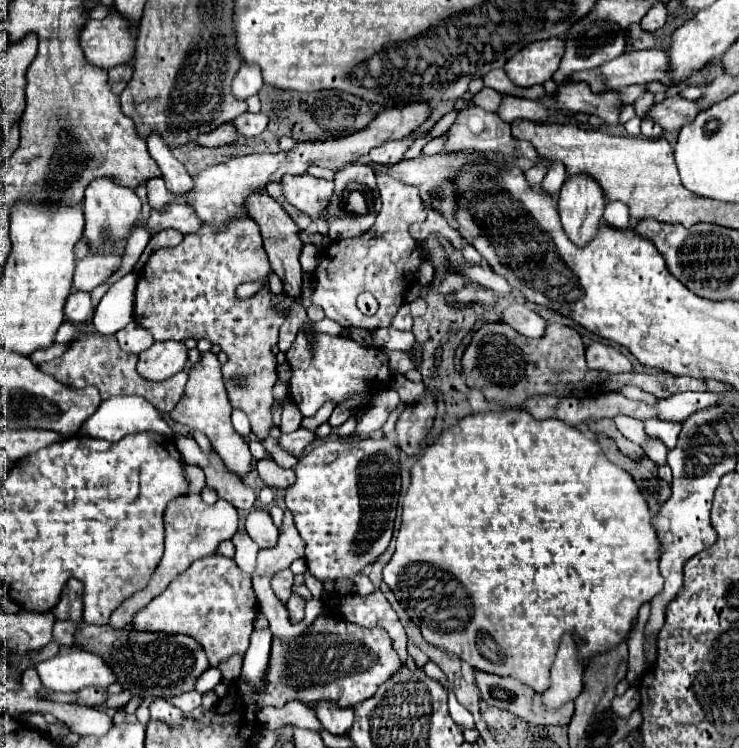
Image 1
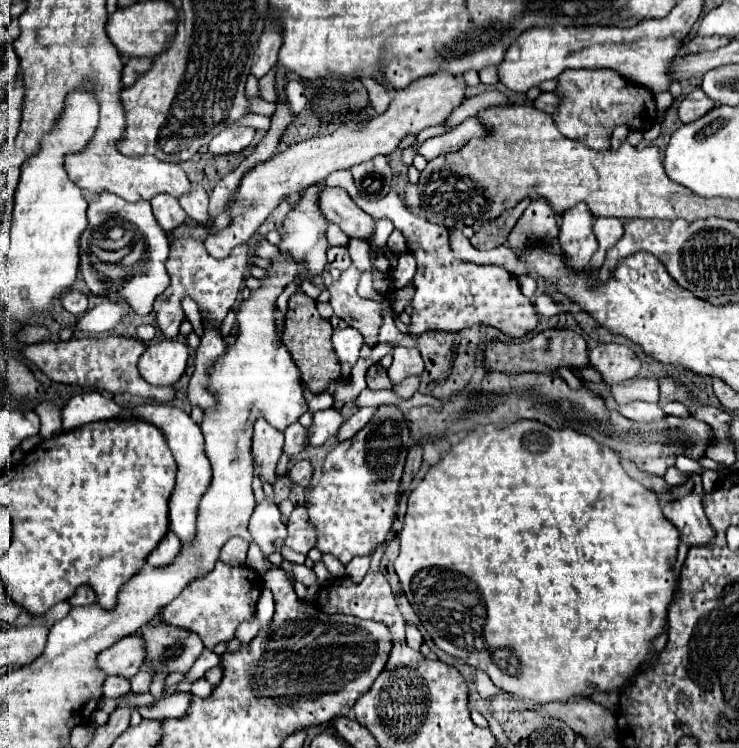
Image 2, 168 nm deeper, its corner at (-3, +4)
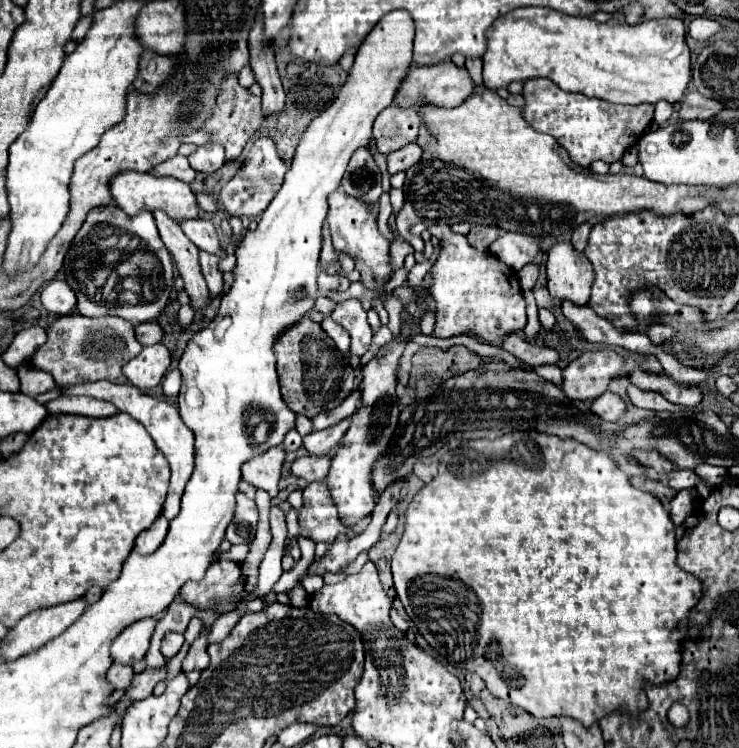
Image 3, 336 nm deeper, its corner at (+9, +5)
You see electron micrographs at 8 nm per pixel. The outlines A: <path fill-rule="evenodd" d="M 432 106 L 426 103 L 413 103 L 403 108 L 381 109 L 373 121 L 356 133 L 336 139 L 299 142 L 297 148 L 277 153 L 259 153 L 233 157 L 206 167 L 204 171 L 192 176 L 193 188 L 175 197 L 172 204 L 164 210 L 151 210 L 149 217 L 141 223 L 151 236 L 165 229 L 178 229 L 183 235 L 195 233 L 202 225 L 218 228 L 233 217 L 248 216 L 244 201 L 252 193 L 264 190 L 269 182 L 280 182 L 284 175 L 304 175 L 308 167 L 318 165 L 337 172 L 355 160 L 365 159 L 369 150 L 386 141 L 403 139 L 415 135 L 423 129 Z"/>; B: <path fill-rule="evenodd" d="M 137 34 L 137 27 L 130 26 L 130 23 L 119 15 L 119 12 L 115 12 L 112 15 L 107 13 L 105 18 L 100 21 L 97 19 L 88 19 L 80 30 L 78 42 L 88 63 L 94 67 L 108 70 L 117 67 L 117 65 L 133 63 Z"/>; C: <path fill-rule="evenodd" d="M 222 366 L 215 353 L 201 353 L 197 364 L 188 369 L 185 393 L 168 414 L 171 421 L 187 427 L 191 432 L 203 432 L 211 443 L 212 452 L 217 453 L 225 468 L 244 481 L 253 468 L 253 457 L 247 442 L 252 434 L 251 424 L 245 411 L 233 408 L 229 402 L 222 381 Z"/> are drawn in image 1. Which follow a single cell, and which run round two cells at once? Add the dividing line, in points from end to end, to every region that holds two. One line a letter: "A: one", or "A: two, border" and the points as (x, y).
A: two, border (175, 201), (182, 201), (188, 204), (203, 224)
B: one
C: two, border (234, 408), (230, 412), (231, 424), (247, 440)

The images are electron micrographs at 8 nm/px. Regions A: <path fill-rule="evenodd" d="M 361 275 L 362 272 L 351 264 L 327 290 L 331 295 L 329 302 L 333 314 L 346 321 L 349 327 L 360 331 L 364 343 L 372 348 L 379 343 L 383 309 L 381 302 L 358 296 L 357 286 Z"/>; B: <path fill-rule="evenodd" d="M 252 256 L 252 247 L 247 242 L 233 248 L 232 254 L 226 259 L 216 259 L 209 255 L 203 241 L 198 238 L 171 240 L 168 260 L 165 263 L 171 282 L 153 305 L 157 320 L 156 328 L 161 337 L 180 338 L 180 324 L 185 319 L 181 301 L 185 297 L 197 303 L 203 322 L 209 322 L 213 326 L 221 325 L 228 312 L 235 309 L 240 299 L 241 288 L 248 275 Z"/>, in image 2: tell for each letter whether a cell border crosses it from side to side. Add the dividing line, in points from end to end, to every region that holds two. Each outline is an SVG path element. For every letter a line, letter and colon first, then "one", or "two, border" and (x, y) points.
A: one
B: one

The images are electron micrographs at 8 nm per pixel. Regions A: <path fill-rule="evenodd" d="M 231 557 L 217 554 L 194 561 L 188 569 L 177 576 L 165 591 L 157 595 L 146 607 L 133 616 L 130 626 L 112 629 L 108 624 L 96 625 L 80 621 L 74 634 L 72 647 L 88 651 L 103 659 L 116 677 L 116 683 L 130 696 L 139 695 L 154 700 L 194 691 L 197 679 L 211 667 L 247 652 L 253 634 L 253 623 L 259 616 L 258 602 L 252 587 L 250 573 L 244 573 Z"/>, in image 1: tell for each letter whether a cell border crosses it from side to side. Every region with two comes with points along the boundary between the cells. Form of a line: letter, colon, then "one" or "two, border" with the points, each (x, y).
A: two, border (128, 627), (148, 632), (187, 634), (201, 645), (207, 662), (210, 665)

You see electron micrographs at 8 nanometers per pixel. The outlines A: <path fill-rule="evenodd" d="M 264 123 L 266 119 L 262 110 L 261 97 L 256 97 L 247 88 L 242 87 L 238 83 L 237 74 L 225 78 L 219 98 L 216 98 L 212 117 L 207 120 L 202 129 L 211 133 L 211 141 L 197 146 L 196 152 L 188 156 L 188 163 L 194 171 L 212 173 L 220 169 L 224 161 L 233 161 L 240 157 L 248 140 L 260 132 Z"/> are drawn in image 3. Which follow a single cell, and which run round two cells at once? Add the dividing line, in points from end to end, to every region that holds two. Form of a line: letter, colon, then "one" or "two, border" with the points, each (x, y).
A: two, border (210, 142), (218, 142), (224, 148), (225, 160)

